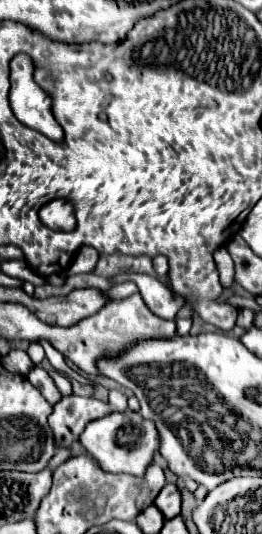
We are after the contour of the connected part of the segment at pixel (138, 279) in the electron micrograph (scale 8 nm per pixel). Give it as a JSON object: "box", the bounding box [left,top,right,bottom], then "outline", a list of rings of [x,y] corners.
{"box":[112,275,186,319],"outline":[[[130,275],[130,277],[114,277],[112,283],[122,283],[122,281],[134,281],[140,289],[142,299],[146,301],[148,309],[156,313],[162,319],[176,319],[176,313],[186,305],[186,299],[172,291],[168,285],[158,281],[152,275]]]}

